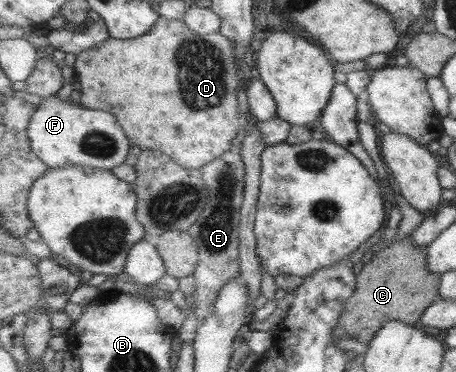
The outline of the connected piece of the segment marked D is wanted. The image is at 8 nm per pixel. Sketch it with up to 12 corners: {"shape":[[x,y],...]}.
{"shape":[[159,16],[74,63],[81,106],[187,169],[242,126],[235,42]]}

